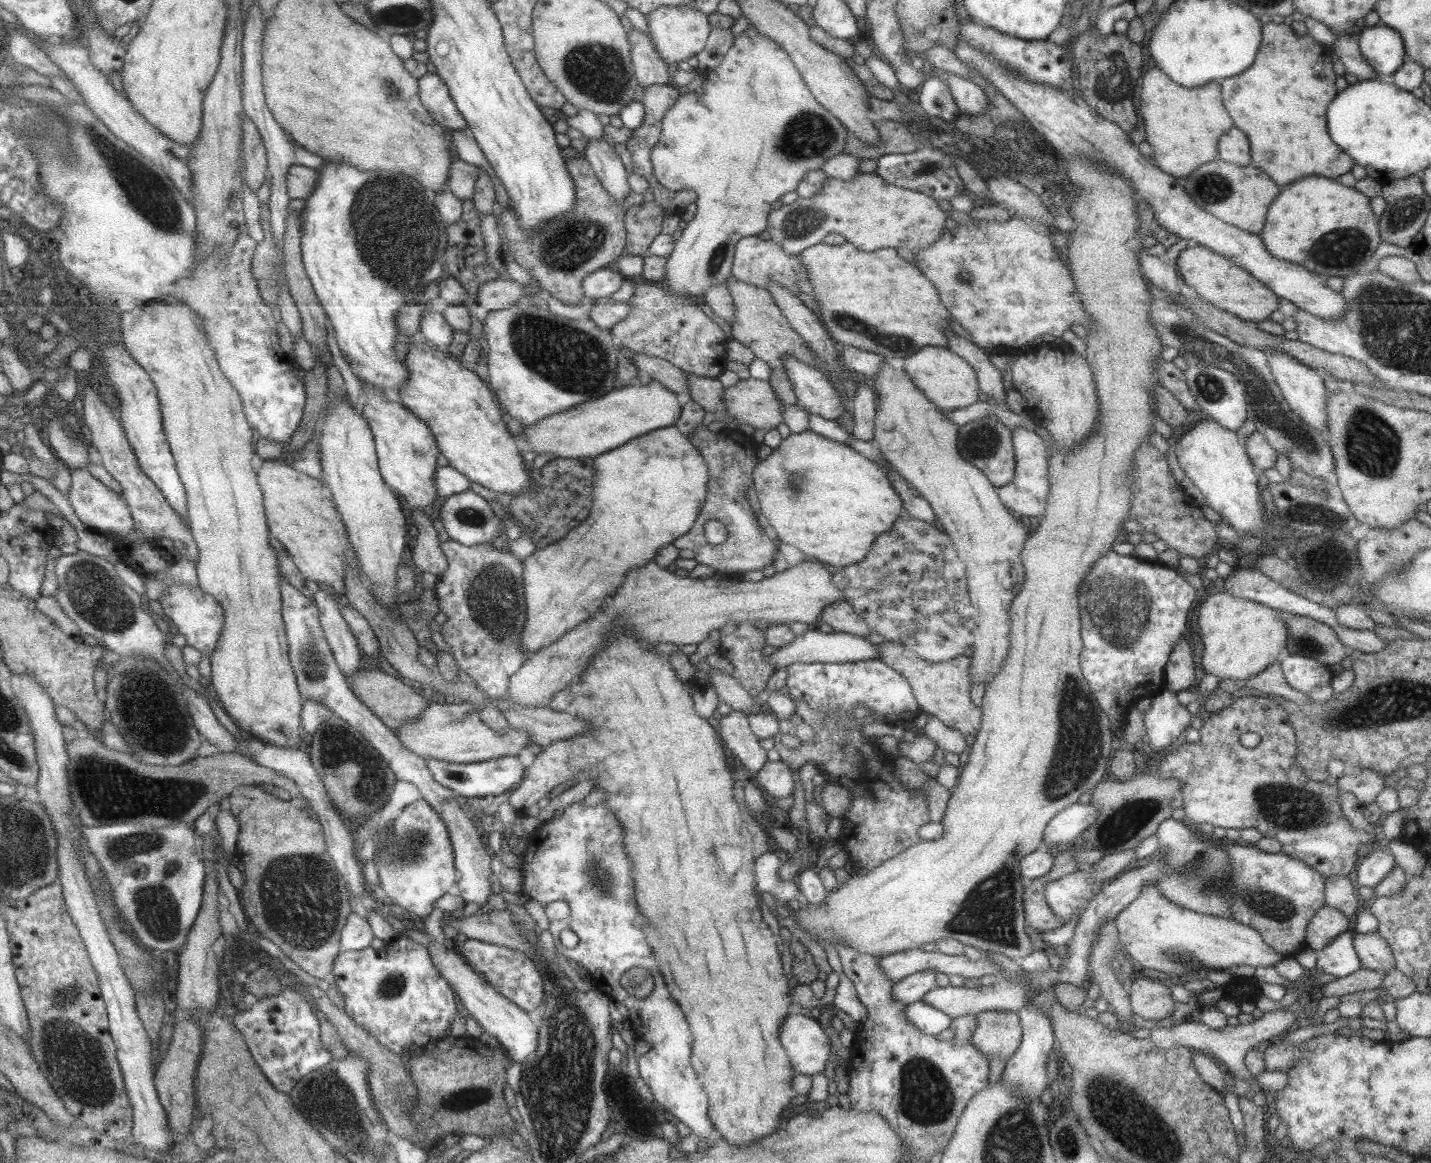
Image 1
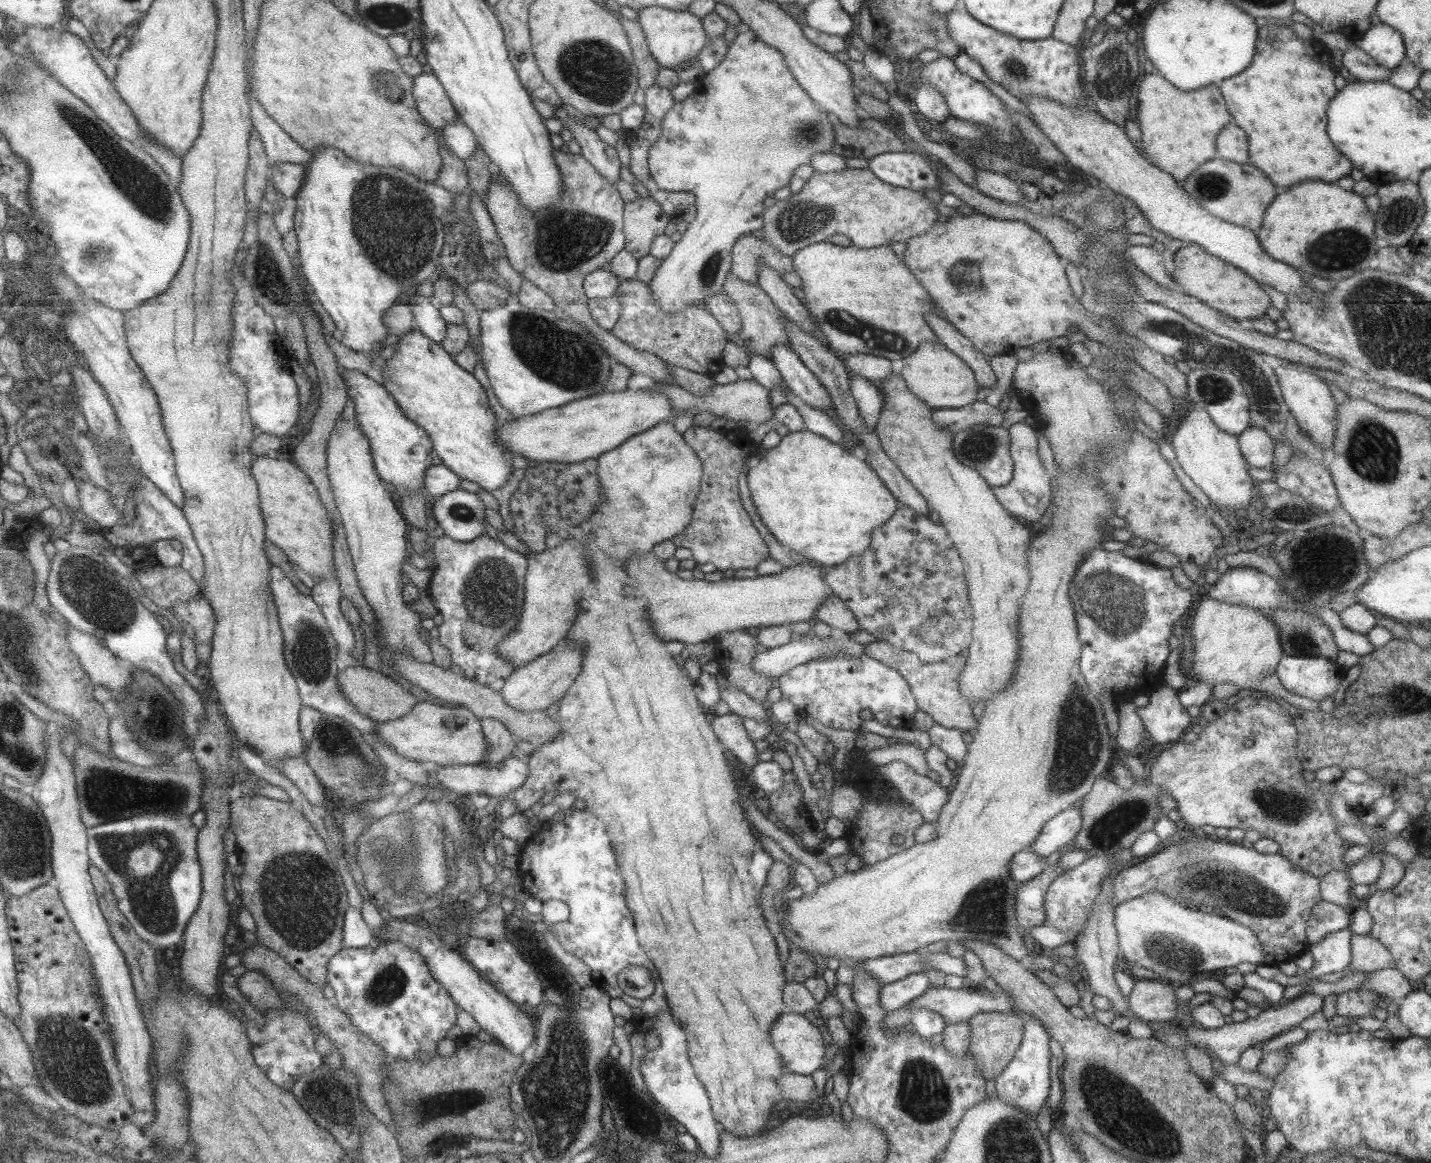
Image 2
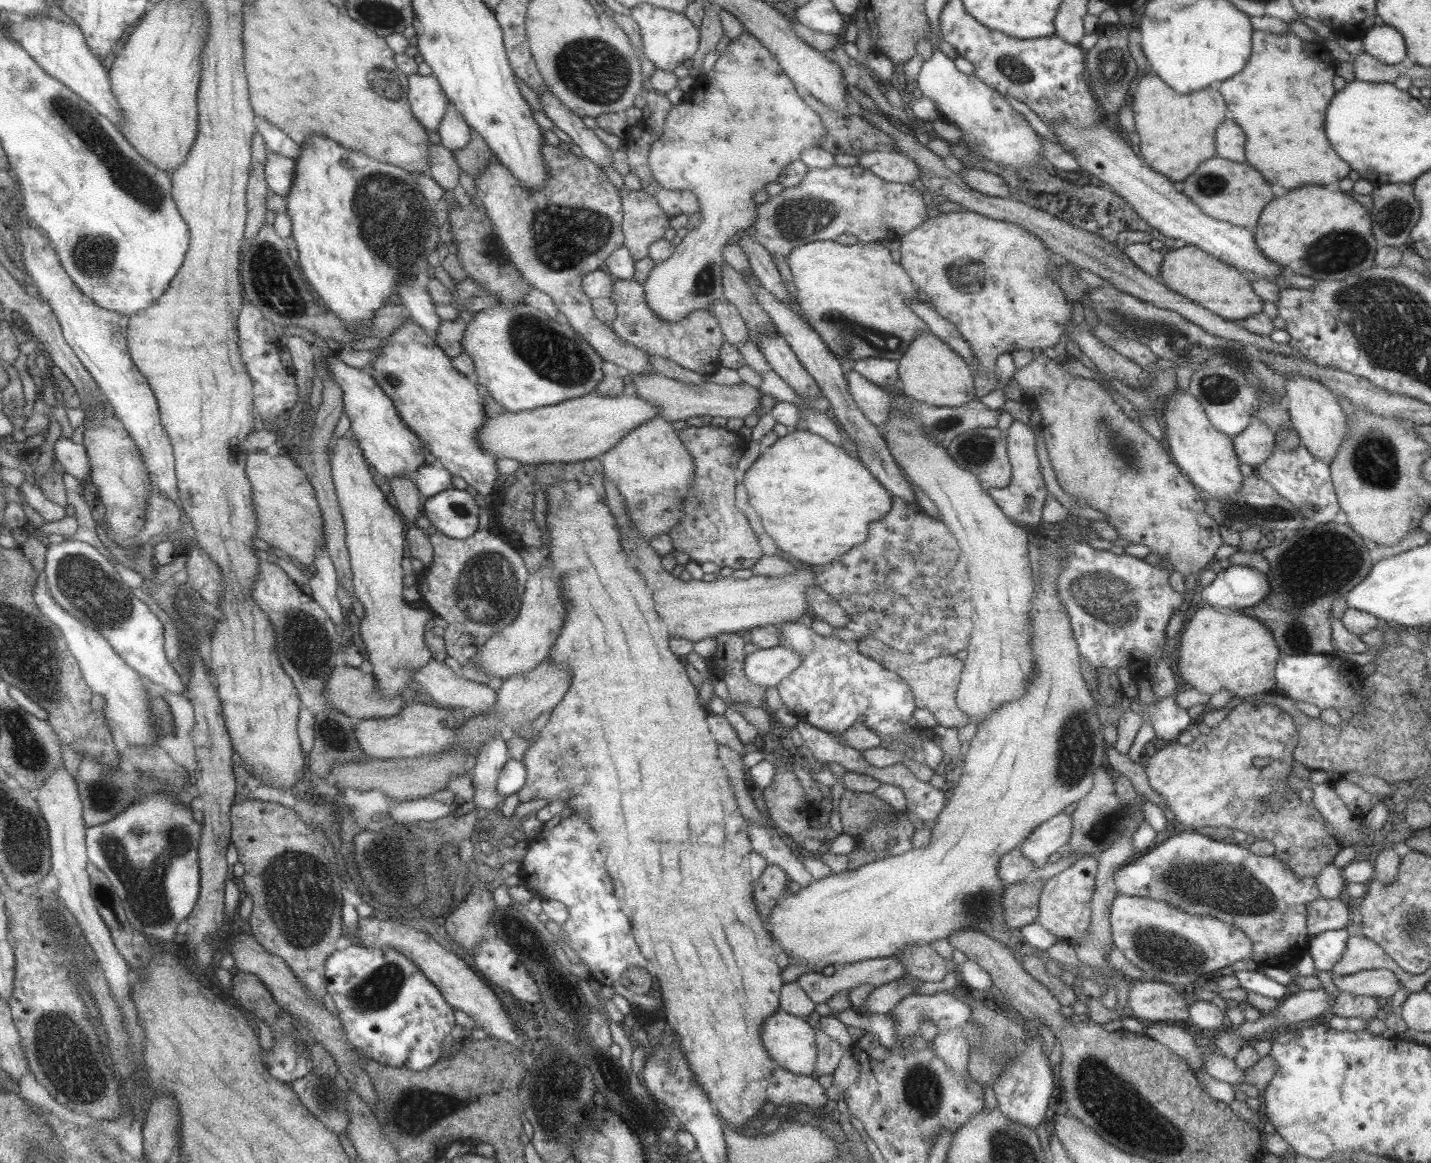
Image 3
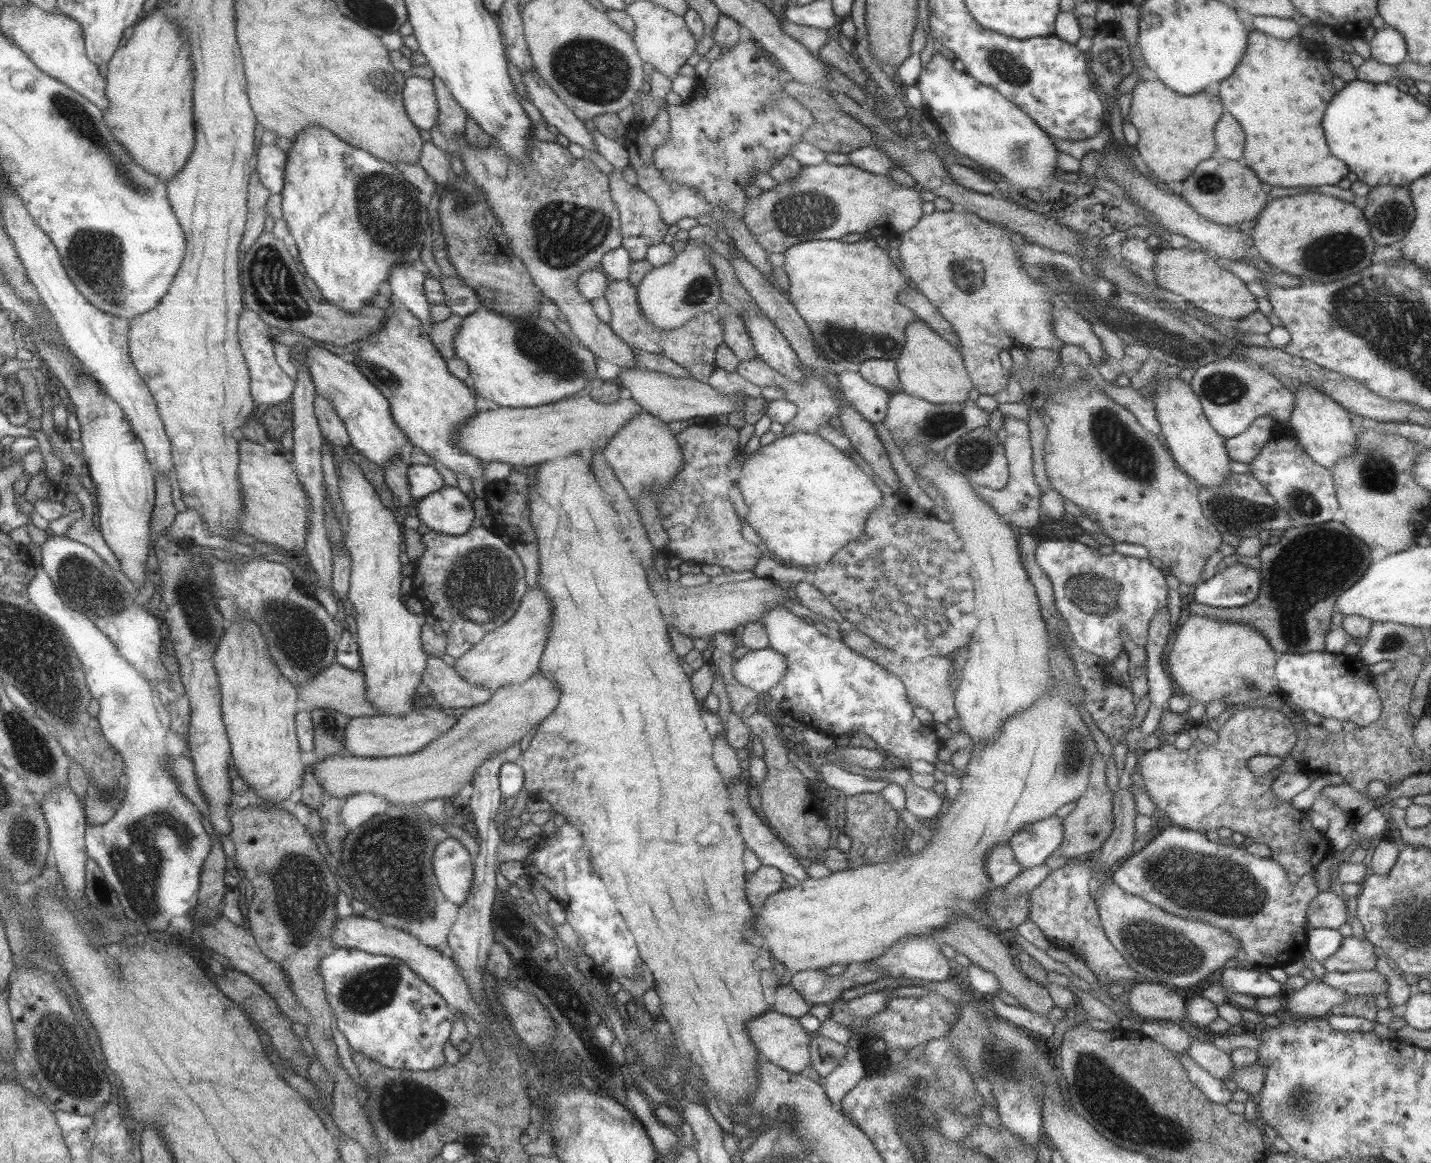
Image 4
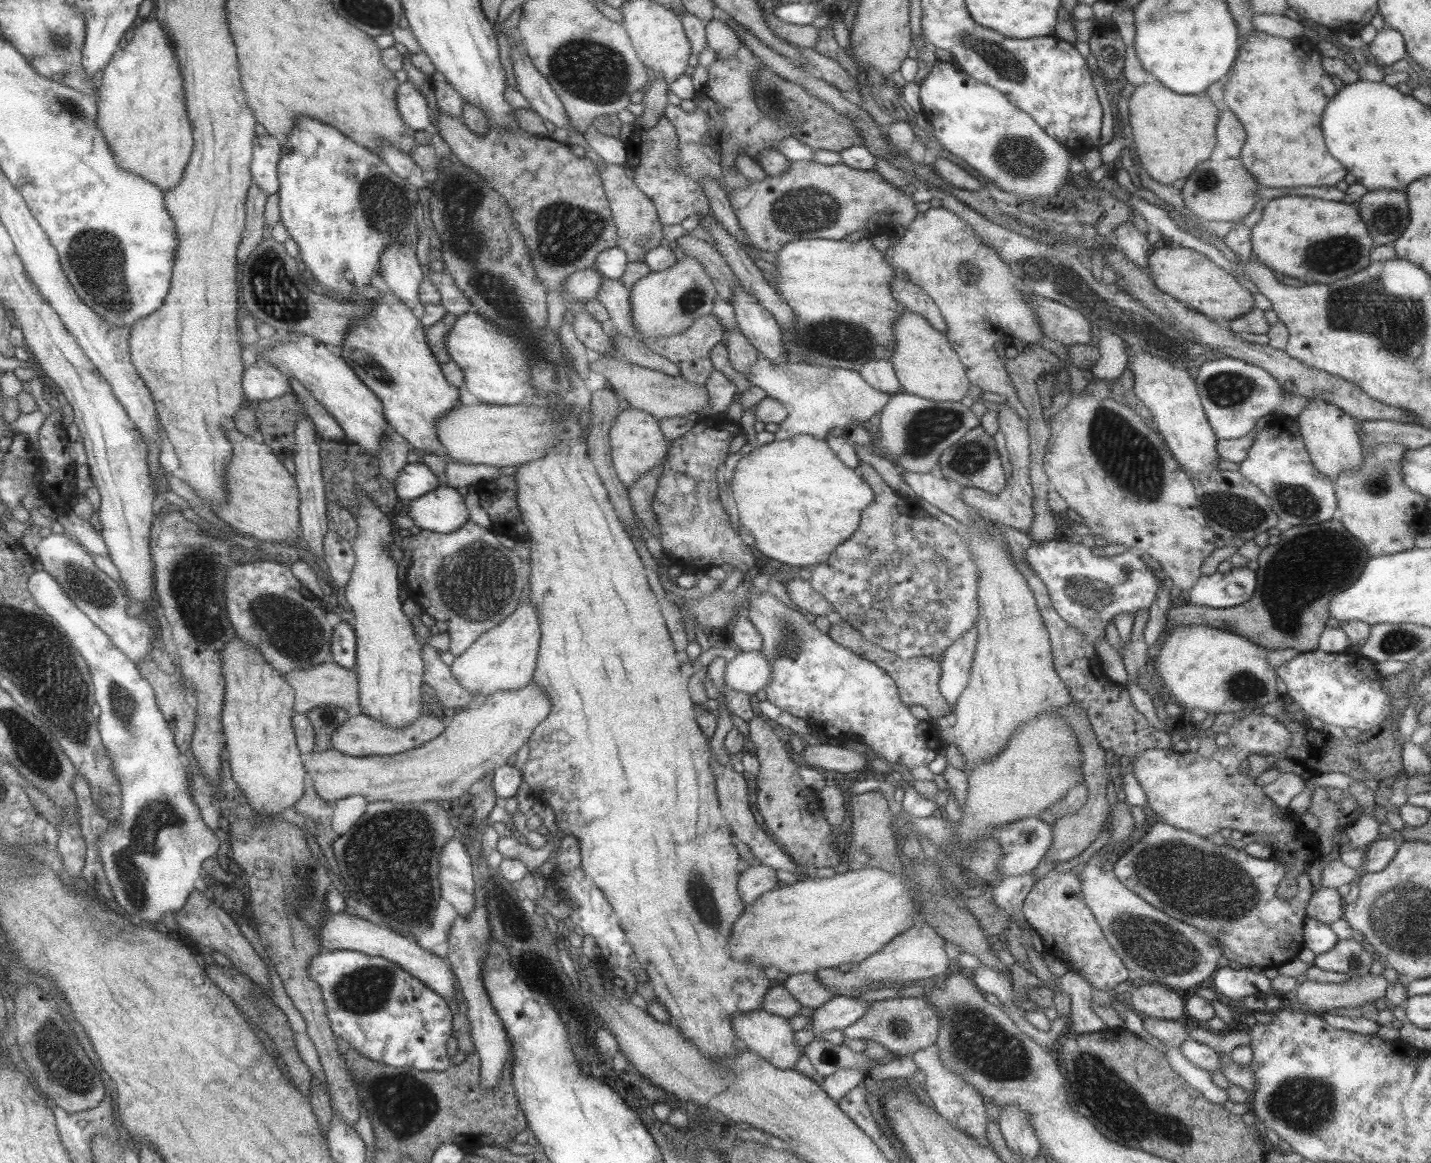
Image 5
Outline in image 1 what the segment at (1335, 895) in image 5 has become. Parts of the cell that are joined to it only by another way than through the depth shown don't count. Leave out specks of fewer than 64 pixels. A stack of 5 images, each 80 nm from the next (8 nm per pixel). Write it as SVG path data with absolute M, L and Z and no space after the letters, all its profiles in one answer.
M1323 905L1309 919L1305 933L1305 946L1314 951L1329 944L1335 936L1345 932L1349 926L1348 918L1336 908Z

